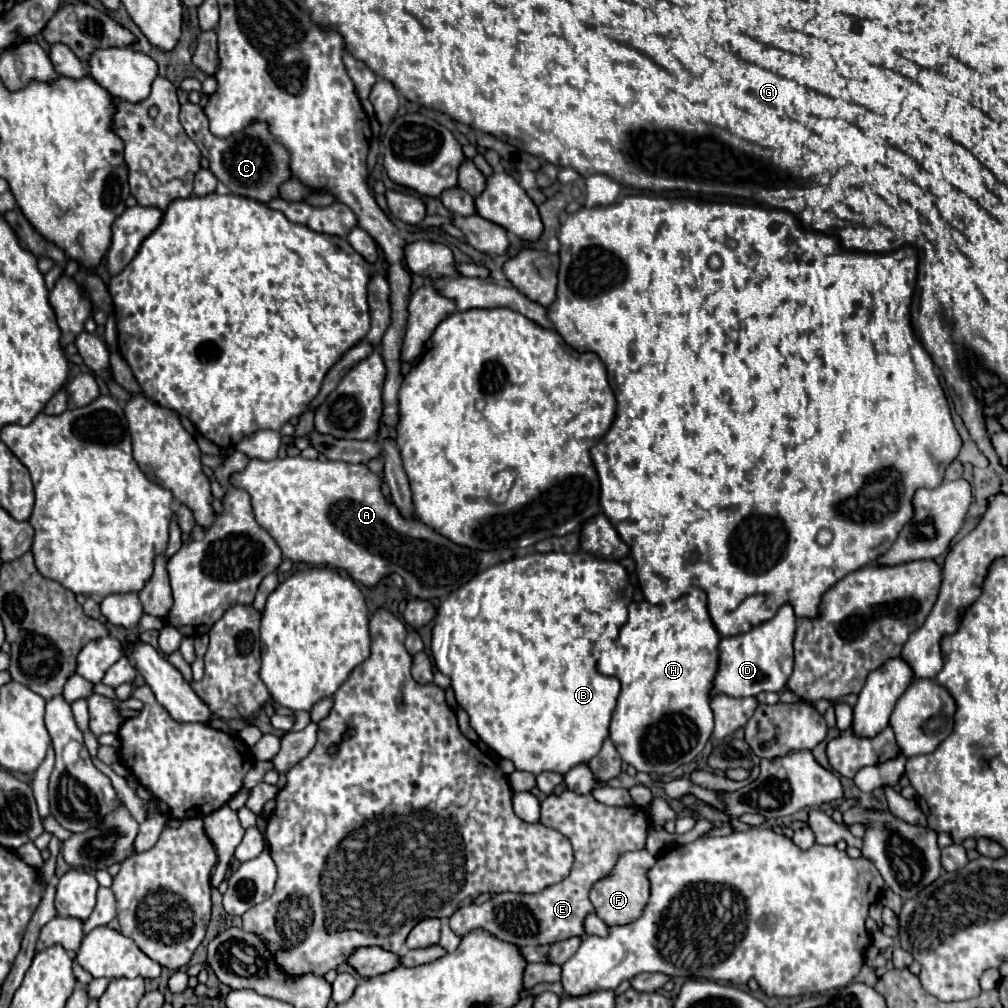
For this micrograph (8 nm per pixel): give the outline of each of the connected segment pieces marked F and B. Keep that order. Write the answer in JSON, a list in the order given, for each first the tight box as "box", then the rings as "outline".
[{"box":[590,850,656,926],"outline":[[[648,850],[622,854],[614,872],[606,880],[600,880],[598,884],[594,884],[594,888],[590,892],[590,900],[596,908],[598,918],[602,918],[608,926],[622,926],[622,924],[630,924],[630,922],[638,920],[650,898],[650,880],[648,880],[646,872],[654,864],[656,864],[656,858]]]},{"box":[432,552,632,774],"outline":[[[532,552],[526,556],[516,556],[512,560],[500,562],[478,576],[474,576],[470,582],[466,582],[462,588],[454,590],[438,608],[438,616],[434,622],[432,630],[432,656],[436,662],[436,668],[450,676],[452,688],[456,694],[456,702],[460,708],[464,708],[470,716],[470,726],[476,730],[482,742],[486,742],[496,754],[502,758],[508,758],[514,762],[518,770],[526,770],[532,774],[540,774],[544,770],[566,774],[572,766],[588,762],[592,756],[596,756],[602,748],[604,738],[608,736],[608,726],[612,712],[616,708],[618,694],[620,694],[620,682],[615,678],[615,682],[596,670],[598,656],[610,648],[610,644],[618,638],[618,632],[622,624],[626,624],[626,608],[632,602],[632,584],[628,580],[628,574],[622,564],[614,560],[598,560],[596,556],[590,556],[586,552],[574,552],[574,554],[564,554],[564,552]]]}]

